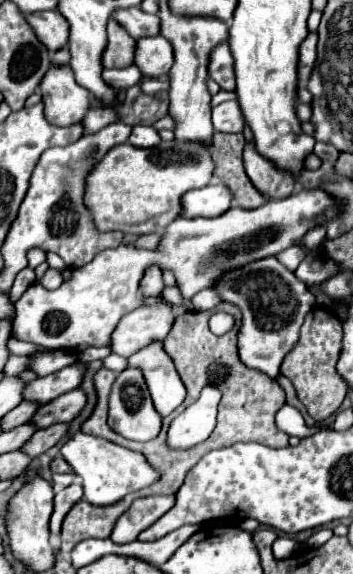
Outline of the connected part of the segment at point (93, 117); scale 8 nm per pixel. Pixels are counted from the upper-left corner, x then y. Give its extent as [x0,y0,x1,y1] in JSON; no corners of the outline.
[84,108,120,134]

